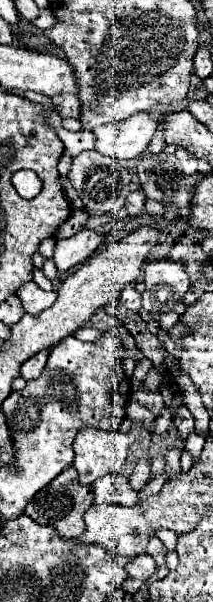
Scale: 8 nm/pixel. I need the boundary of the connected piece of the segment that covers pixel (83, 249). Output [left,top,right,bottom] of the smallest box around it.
[54,229,102,271]

